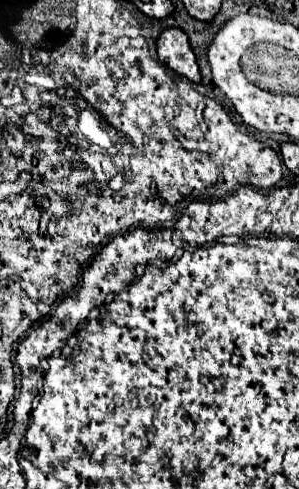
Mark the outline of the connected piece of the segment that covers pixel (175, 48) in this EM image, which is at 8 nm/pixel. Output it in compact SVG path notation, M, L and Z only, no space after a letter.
M171 27L161 31L161 35L157 37L157 55L163 65L177 71L179 75L185 75L193 83L201 81L195 53L189 45L187 35L181 29Z

